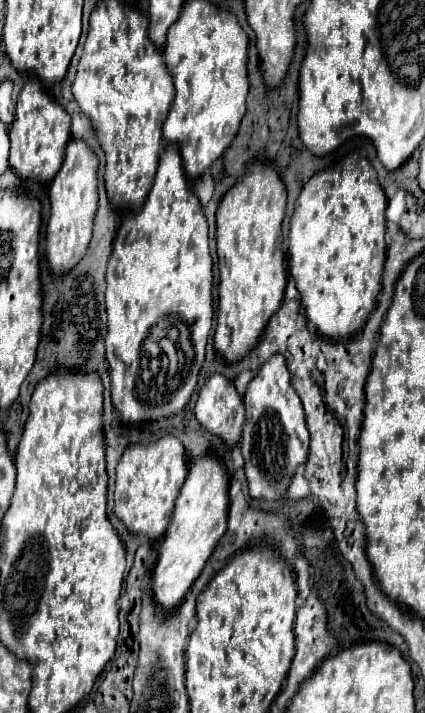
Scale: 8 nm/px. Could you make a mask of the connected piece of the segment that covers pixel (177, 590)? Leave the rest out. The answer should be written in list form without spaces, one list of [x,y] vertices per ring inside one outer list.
[[[200,457],[190,463],[188,479],[176,499],[172,521],[166,529],[164,541],[158,549],[158,561],[152,569],[152,597],[160,609],[176,609],[192,583],[204,569],[216,543],[226,531],[228,521],[228,475],[224,465],[214,457]]]

